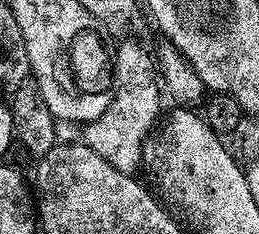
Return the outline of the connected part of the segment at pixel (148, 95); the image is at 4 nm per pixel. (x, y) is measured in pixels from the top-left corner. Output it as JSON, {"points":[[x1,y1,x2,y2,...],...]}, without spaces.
{"points":[[132,37,125,38,121,43,124,44,117,51,114,51,114,94,112,100,106,109,106,113,102,113,102,117,98,117,92,123,83,124,84,136,82,136,82,142,94,150,95,153,98,153,98,156,108,161,114,169,131,175,136,171,135,167,139,168,141,166,140,154,142,153,144,139,161,118,160,91,162,95,162,87,158,82,158,71,154,66,154,59,150,51,147,51,142,44,135,43]]}

